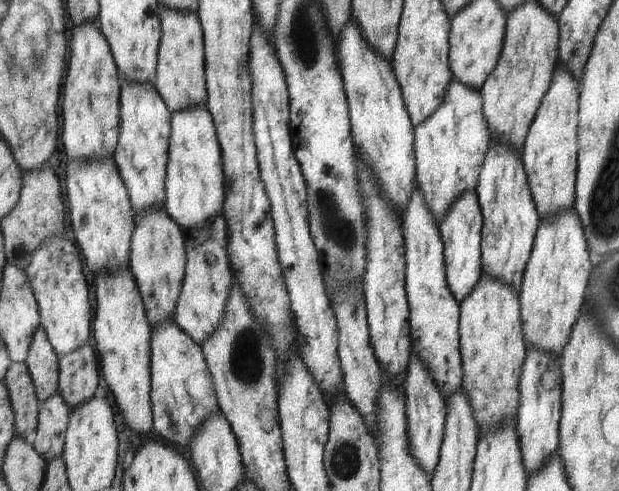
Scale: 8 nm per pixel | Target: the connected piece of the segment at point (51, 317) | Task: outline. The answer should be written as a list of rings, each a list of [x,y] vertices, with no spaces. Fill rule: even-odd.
[[[66,234],[53,237],[34,253],[27,275],[39,304],[41,326],[60,358],[82,348],[92,339],[92,306],[90,284],[84,274],[79,246],[74,246]]]

